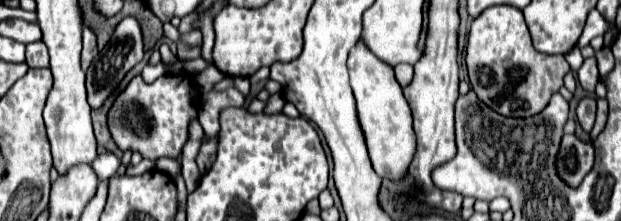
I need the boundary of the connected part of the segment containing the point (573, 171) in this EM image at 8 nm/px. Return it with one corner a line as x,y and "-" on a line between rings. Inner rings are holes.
564,134
558,152
558,174
570,184
578,186
594,166
592,142
580,140
576,134

